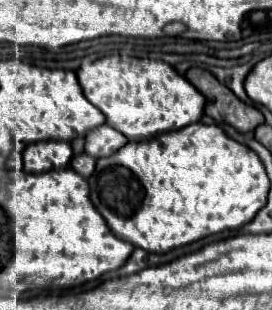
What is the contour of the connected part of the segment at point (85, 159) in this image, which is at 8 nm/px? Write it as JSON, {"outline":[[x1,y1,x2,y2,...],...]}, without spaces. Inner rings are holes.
{"outline":[[86,154,74,156,74,158,72,158,72,162,70,162,70,166,72,166,80,176,84,176,84,178,88,178,88,176,92,174,94,164,96,164,96,160,94,160,92,156,86,156]]}

